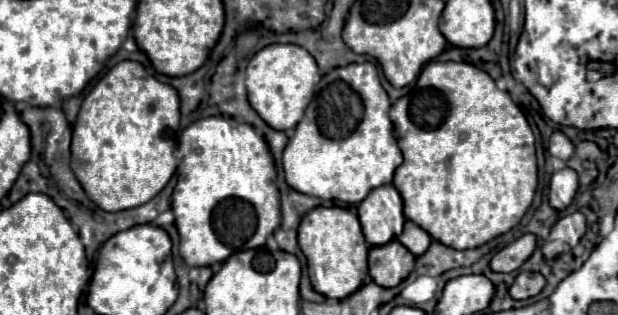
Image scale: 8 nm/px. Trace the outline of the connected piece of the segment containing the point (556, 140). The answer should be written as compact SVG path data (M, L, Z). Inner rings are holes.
M555 131L555 133L551 135L551 139L549 139L549 153L551 153L553 157L557 157L557 159L567 161L567 159L575 153L575 145L571 143L571 139L569 139L565 133Z

